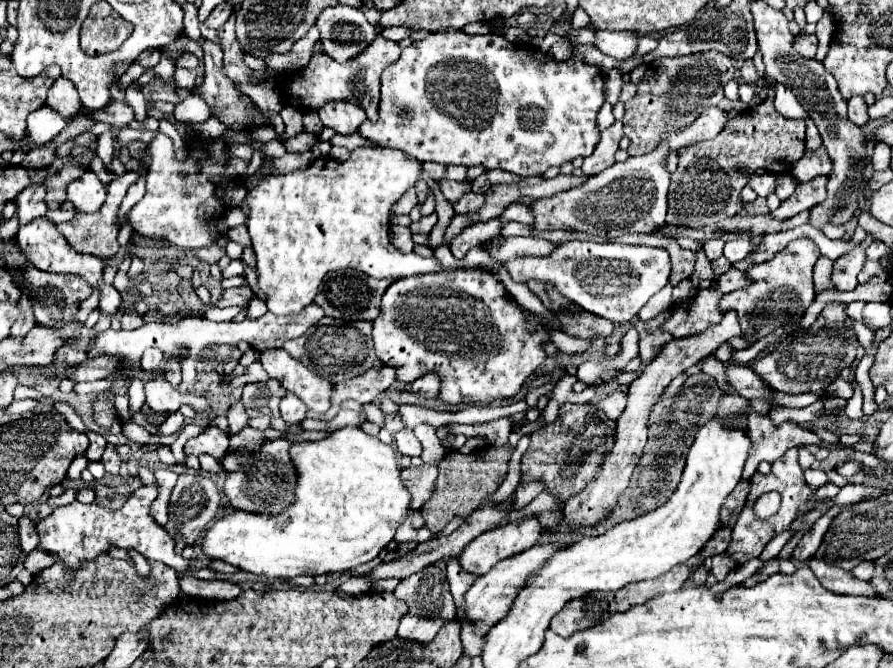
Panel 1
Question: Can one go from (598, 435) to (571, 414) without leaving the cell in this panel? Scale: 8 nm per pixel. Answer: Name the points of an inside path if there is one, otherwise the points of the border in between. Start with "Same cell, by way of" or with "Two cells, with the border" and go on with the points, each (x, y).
Same cell, by way of (590, 410)

